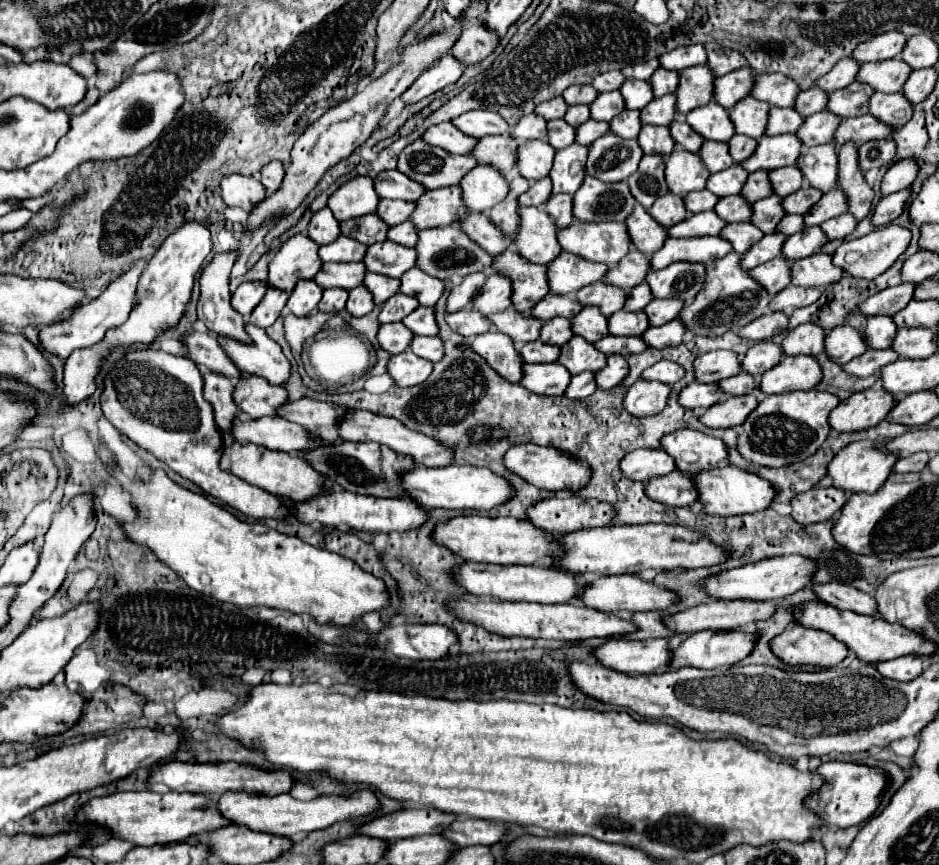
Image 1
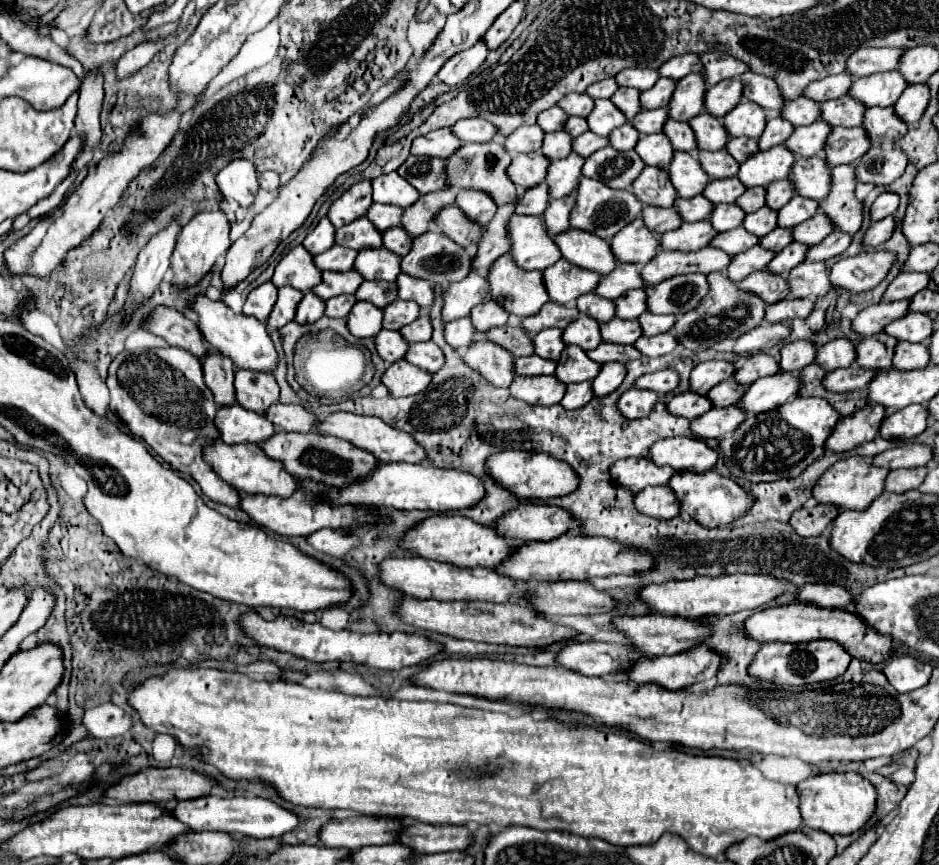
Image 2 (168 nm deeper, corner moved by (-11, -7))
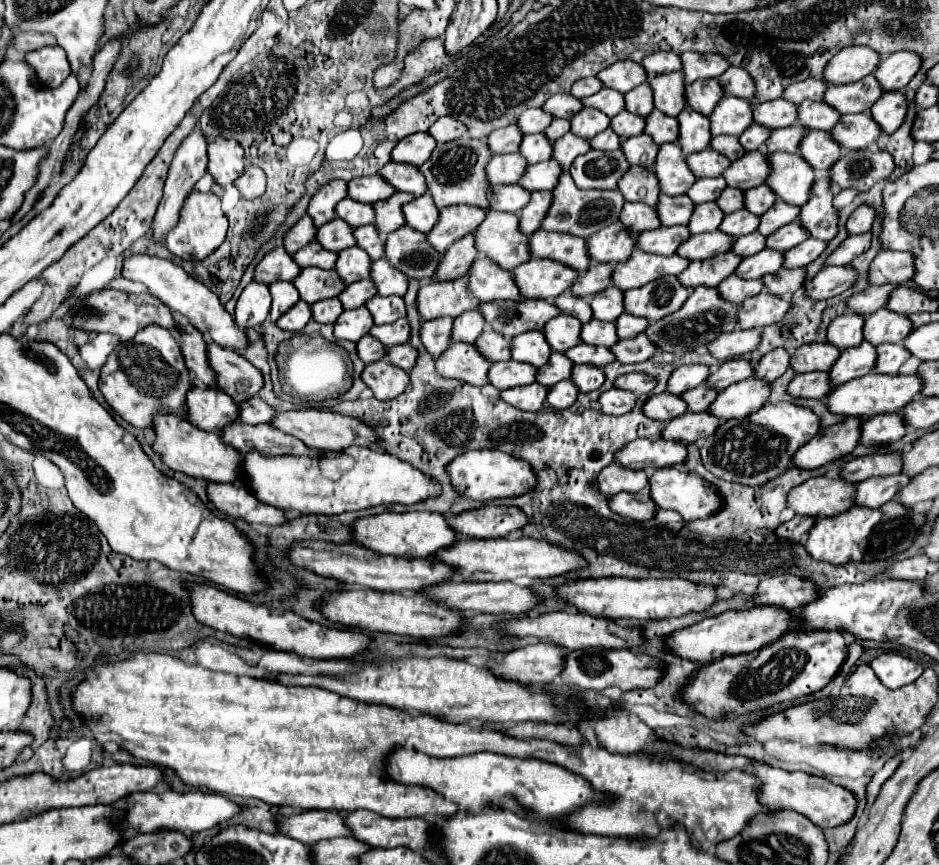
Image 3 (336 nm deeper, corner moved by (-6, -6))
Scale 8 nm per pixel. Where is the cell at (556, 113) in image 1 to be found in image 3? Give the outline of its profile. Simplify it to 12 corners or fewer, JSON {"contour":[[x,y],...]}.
{"contour":[[528,109],[518,117],[522,133],[542,133],[552,115]]}

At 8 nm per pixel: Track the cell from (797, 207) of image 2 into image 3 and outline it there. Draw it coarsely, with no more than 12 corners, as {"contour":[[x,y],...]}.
{"contour":[[776,201],[760,217],[758,233],[770,235],[798,219],[798,207]]}

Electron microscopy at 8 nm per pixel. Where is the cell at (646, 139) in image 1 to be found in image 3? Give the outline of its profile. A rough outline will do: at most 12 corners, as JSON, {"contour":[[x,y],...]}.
{"contour":[[650,135],[630,137],[620,149],[630,165],[654,167],[658,145]]}

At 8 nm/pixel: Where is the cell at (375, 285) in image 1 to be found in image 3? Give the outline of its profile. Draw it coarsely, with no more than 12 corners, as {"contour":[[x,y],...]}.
{"contour":[[370,279],[346,285],[338,299],[344,309],[362,307],[376,295]]}

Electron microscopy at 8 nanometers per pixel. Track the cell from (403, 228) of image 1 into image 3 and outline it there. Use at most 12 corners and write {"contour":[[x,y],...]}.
{"contour":[[372,225],[356,227],[356,245],[372,261],[384,257],[384,243]]}

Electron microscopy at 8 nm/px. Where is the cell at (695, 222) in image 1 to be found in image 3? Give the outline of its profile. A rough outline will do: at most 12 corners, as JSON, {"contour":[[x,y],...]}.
{"contour":[[686,225],[642,231],[636,247],[646,253],[674,255],[690,237]]}

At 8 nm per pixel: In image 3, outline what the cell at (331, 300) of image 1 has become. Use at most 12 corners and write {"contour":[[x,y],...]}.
{"contour":[[322,299],[312,309],[318,323],[334,323],[342,313],[342,303]]}

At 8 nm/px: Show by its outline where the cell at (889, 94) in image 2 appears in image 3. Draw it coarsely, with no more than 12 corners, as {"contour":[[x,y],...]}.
{"contour":[[874,75],[830,85],[822,101],[840,113],[864,113],[882,89]]}

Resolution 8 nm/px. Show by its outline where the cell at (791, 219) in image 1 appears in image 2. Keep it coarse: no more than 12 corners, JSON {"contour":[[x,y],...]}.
{"contour":[[775,228],[761,238],[761,246],[781,252],[791,244],[789,228]]}

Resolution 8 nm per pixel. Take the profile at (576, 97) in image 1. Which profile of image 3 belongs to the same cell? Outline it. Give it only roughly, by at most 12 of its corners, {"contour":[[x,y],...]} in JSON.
{"contour":[[570,93],[552,95],[542,111],[572,119],[580,103]]}

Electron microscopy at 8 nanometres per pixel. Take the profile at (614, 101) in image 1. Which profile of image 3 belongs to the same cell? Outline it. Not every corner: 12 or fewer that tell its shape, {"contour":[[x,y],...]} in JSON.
{"contour":[[584,107],[570,119],[570,131],[582,139],[610,127],[610,117]]}

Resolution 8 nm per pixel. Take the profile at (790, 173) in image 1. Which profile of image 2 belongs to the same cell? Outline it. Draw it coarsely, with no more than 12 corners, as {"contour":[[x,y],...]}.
{"contour":[[791,180],[767,186],[767,206],[779,210],[795,196]]}

